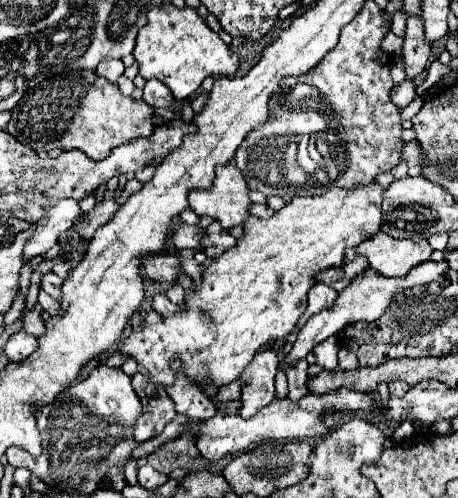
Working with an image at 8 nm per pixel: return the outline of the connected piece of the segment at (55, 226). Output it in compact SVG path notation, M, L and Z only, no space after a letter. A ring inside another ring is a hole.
M62 199L36 223L34 235L24 245L22 259L26 261L36 255L44 255L58 241L58 235L68 231L78 217L80 217L80 203L74 203L74 199Z

